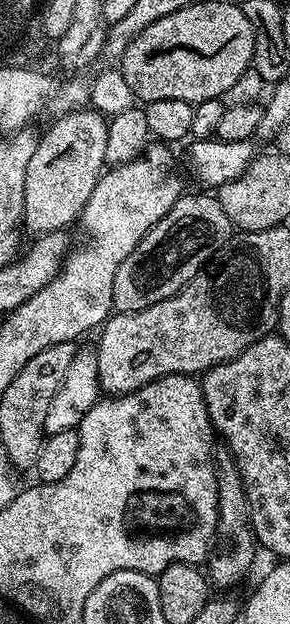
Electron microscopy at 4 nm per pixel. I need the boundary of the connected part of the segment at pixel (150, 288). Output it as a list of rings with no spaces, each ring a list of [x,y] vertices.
[[[183,193],[172,209],[160,220],[132,253],[116,269],[112,297],[114,311],[139,311],[160,301],[170,299],[197,277],[198,272],[217,256],[232,238],[232,224],[228,213],[213,194]]]

